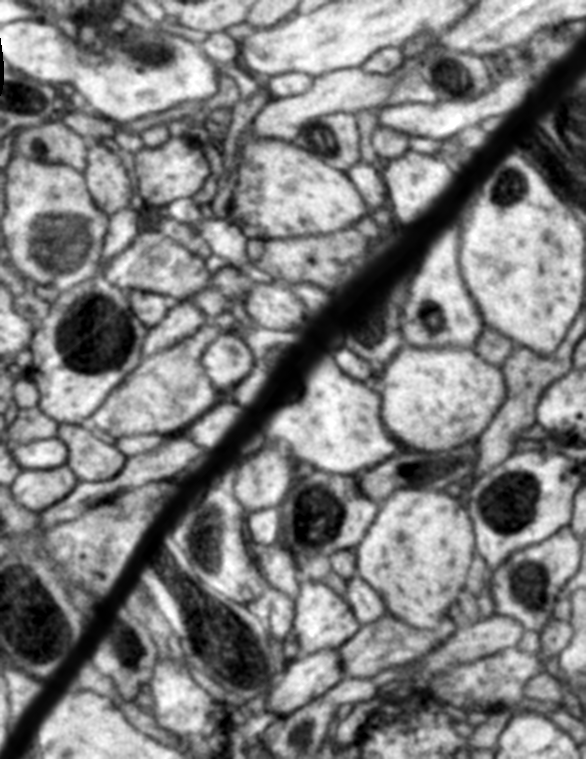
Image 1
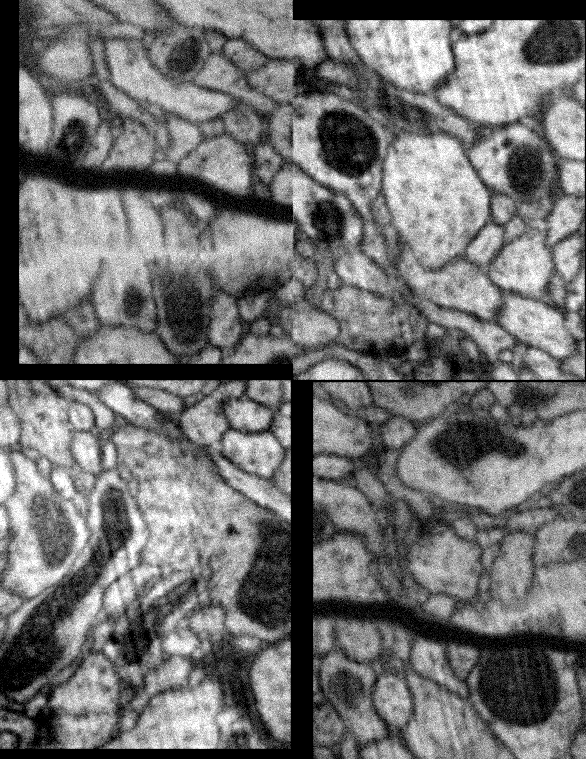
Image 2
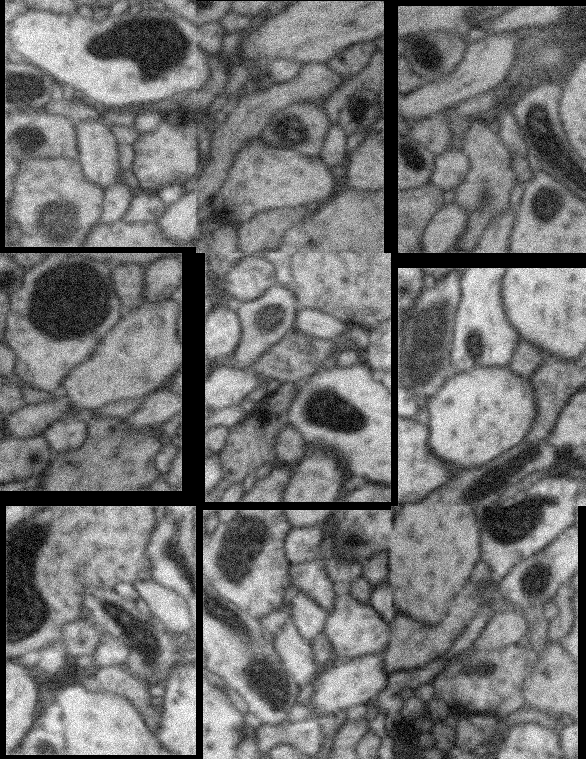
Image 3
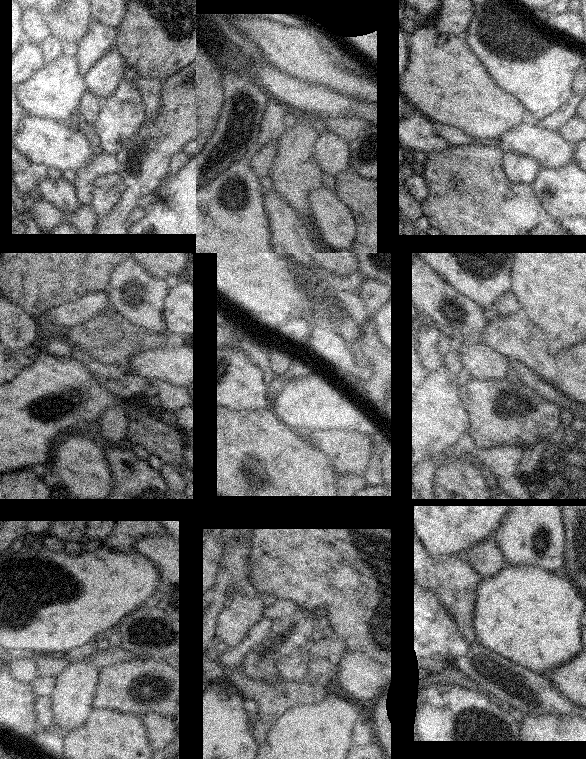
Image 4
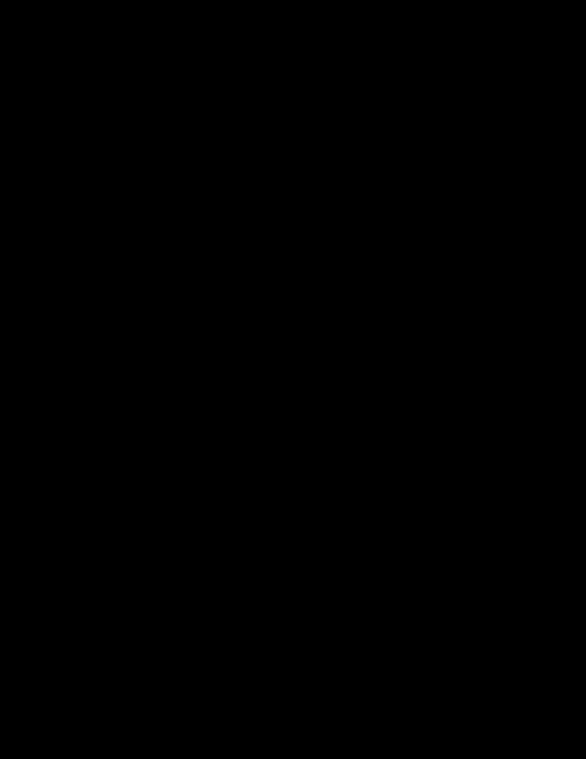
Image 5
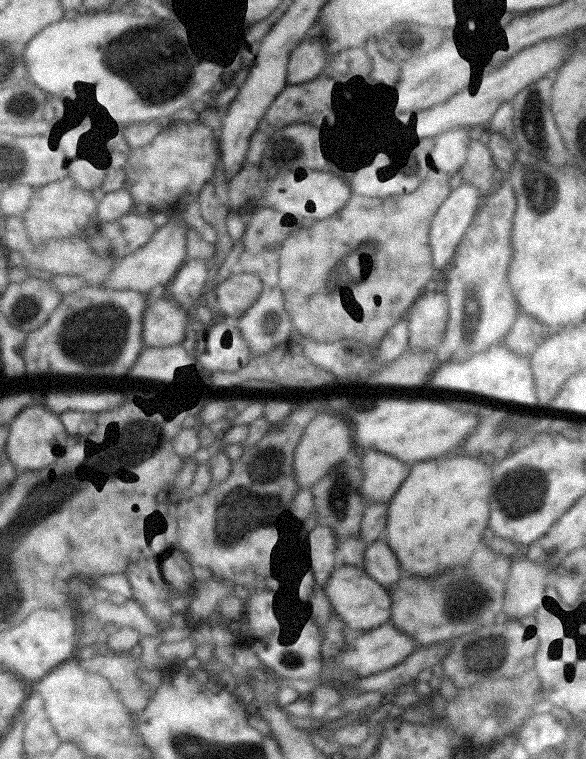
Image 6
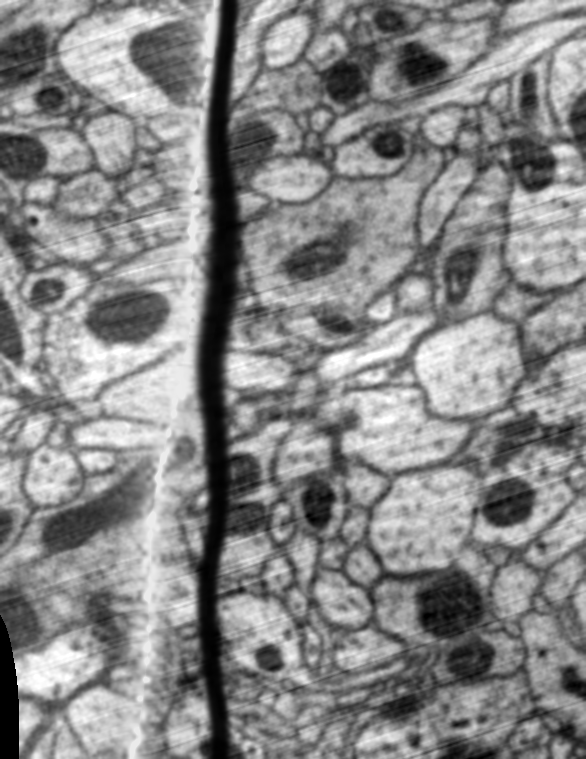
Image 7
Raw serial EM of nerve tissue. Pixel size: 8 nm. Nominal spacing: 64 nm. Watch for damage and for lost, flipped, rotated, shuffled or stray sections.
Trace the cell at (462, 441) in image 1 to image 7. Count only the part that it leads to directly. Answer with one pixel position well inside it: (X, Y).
(469, 369)

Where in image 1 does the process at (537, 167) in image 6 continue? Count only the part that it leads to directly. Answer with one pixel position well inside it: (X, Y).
(527, 269)

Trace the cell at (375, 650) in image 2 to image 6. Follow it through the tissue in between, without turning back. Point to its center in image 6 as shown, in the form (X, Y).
(236, 294)

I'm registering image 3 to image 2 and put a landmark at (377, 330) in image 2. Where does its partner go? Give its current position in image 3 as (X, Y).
(483, 692)

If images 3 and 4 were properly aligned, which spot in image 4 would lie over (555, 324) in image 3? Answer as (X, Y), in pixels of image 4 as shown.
(458, 532)

